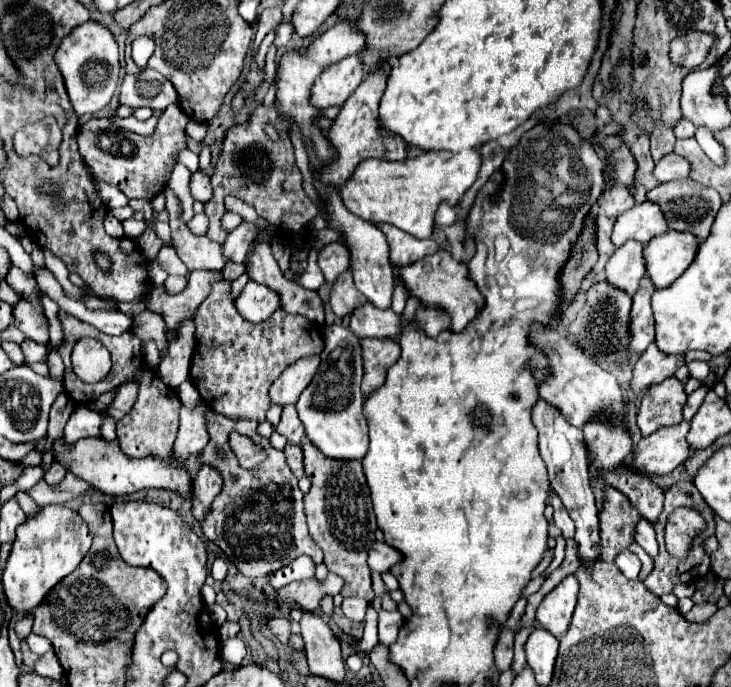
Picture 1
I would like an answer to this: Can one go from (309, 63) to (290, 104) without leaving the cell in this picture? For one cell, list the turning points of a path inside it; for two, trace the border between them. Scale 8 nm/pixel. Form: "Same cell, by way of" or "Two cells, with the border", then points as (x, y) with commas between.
Same cell, by way of (294, 94)

